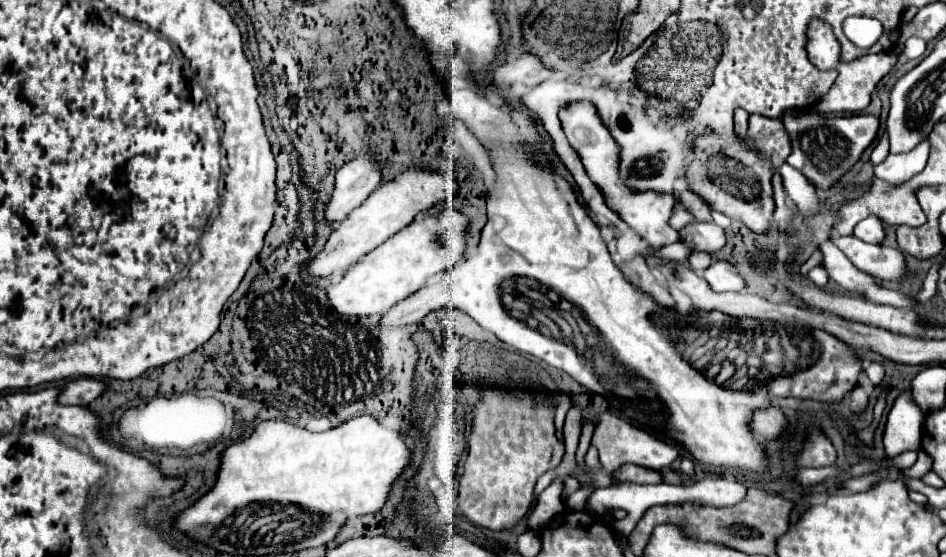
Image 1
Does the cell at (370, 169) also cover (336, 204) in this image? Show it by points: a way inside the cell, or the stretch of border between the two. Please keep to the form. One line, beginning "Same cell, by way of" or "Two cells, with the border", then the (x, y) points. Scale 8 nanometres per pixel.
Same cell, by way of (348, 181)

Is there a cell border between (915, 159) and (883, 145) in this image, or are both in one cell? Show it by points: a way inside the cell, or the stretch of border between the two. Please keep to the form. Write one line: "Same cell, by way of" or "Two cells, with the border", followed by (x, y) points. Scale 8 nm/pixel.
Two cells, with the border (874, 168), (882, 164), (882, 162), (884, 162), (884, 160), (886, 159), (886, 156), (890, 154)

